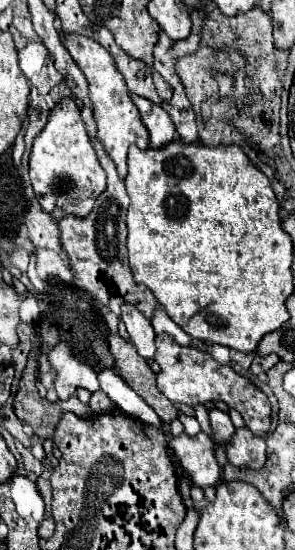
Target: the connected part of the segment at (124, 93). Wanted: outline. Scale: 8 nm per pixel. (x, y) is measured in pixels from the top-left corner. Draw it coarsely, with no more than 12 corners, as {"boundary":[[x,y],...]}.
{"boundary":[[61,33],[89,79],[97,137],[127,175],[127,149],[149,135],[111,55]]}

